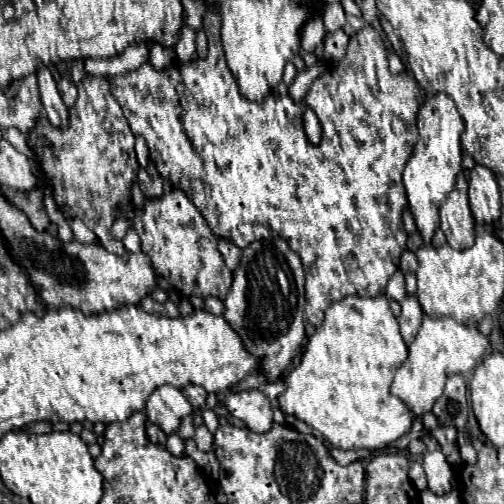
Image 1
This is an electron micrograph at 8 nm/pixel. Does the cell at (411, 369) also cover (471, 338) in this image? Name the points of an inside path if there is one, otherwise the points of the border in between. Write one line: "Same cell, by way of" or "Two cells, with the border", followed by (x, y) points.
Same cell, by way of (422, 373)

